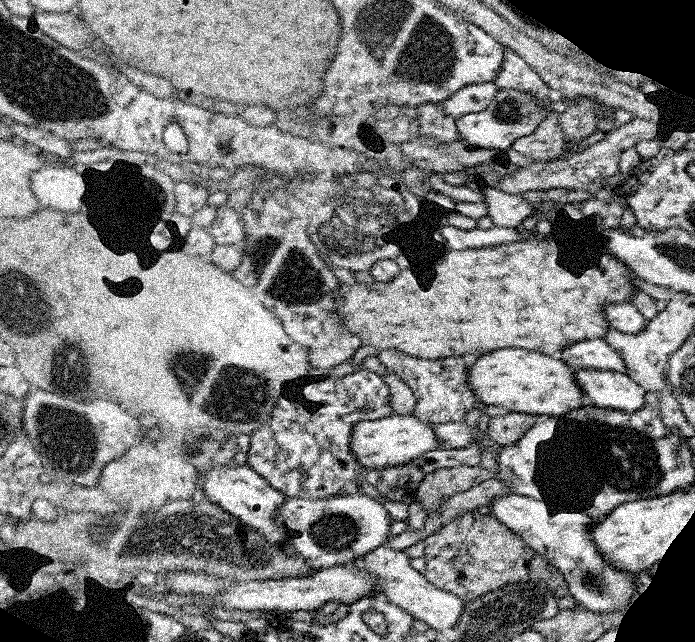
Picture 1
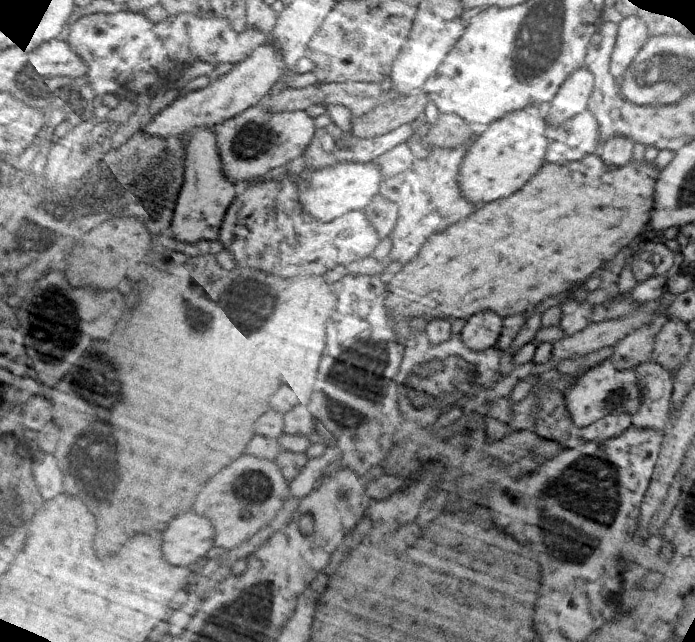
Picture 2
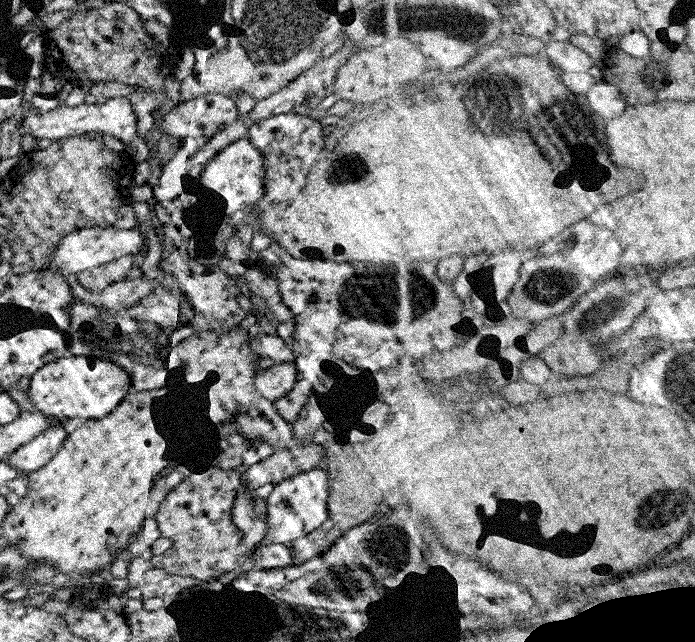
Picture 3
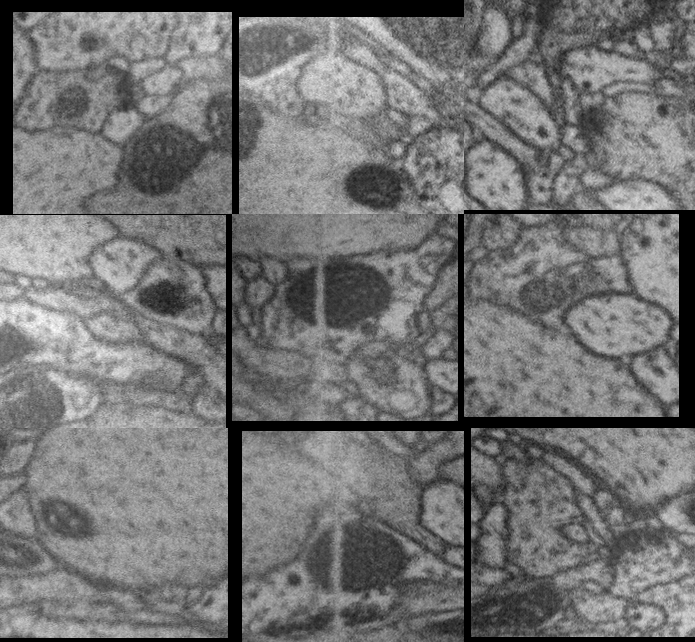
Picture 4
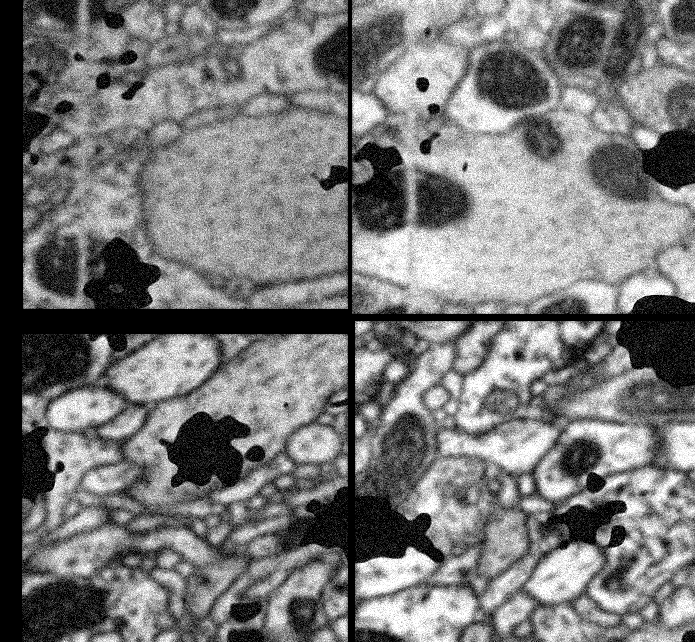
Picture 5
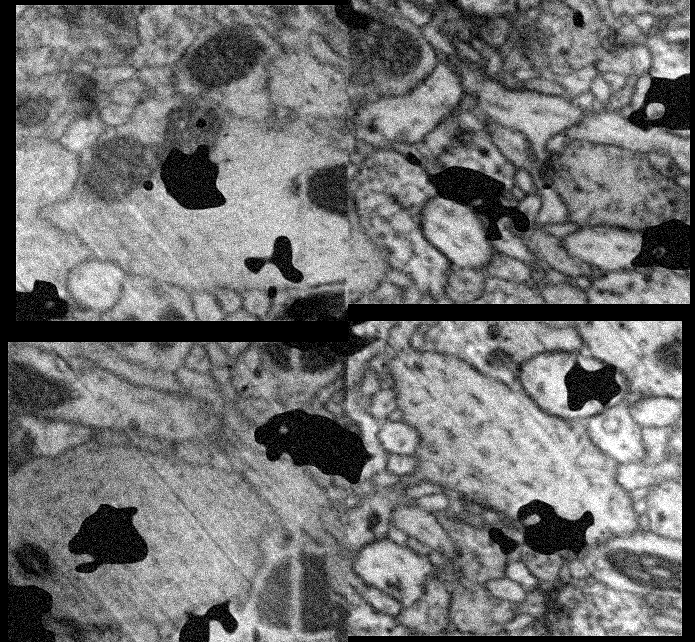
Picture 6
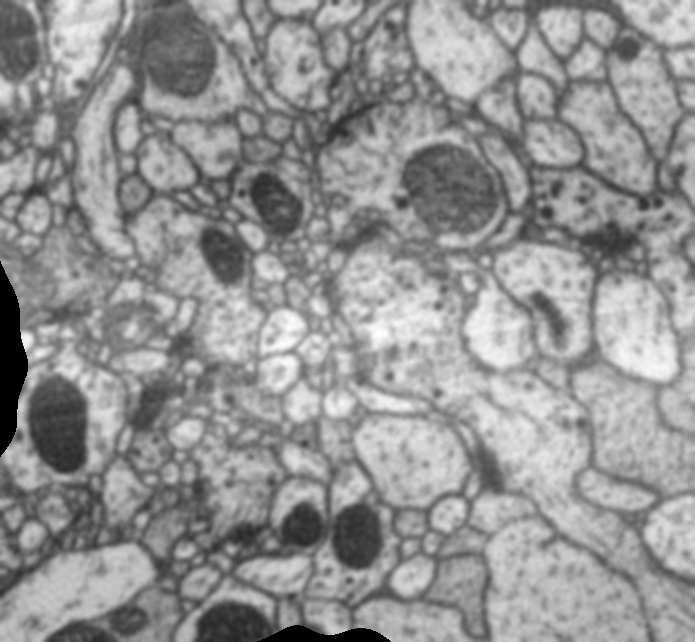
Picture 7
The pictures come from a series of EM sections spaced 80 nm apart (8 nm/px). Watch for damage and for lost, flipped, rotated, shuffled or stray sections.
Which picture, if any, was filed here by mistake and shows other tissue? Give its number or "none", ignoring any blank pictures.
7

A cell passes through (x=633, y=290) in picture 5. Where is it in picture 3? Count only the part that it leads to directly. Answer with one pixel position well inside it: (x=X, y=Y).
(x=598, y=253)

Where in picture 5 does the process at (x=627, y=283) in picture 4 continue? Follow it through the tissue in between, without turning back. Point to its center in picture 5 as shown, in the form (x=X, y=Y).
(x=559, y=627)

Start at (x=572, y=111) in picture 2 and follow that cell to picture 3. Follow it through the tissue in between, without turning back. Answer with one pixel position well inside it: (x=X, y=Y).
(x=1, y=409)

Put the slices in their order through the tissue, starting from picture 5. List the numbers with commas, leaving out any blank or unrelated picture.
5, 1, 2, 6, 4, 3

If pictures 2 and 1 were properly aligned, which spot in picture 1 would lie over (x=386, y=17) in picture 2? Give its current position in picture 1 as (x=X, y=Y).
(x=513, y=564)

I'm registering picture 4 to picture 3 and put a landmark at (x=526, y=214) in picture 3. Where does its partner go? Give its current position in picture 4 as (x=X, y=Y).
(x=193, y=225)

